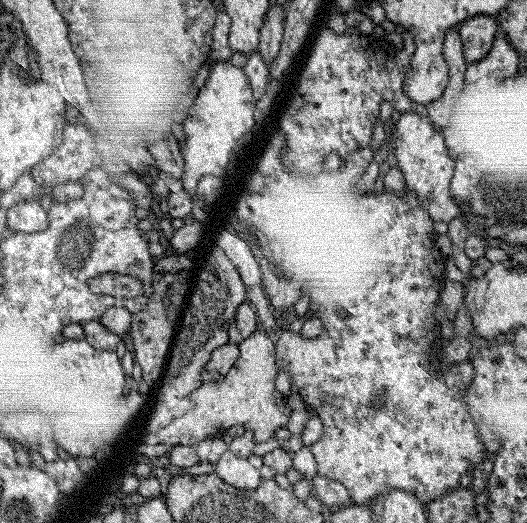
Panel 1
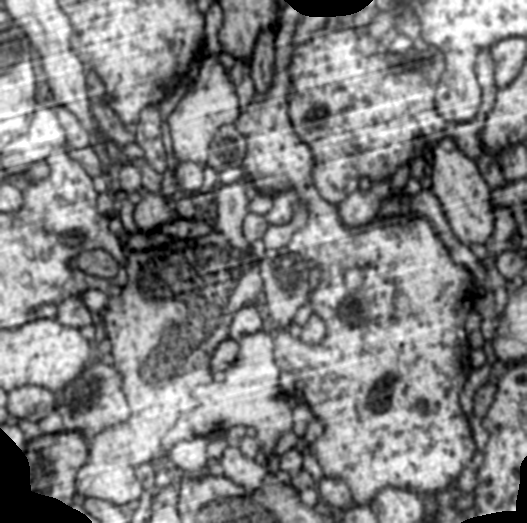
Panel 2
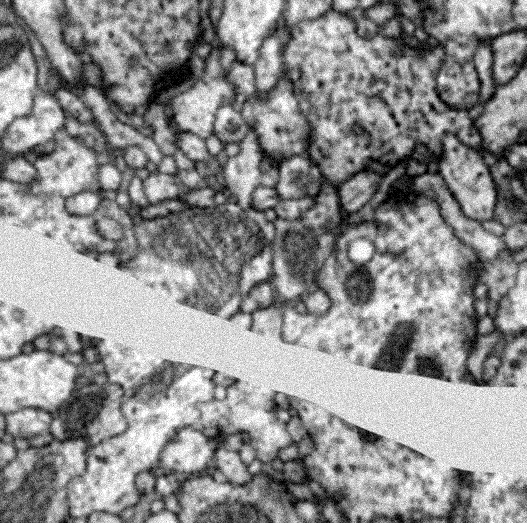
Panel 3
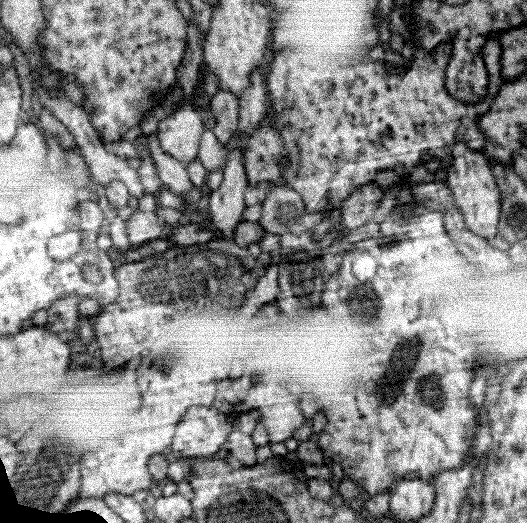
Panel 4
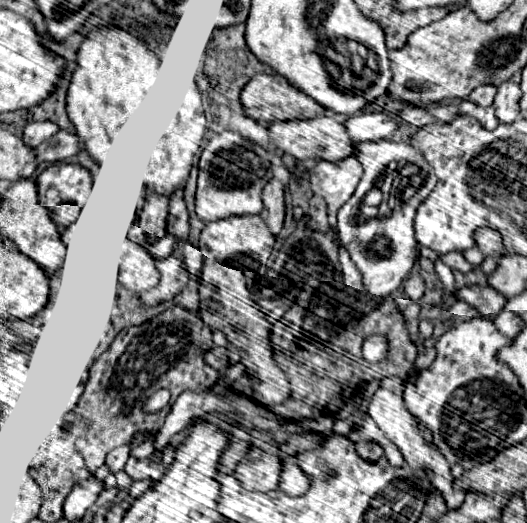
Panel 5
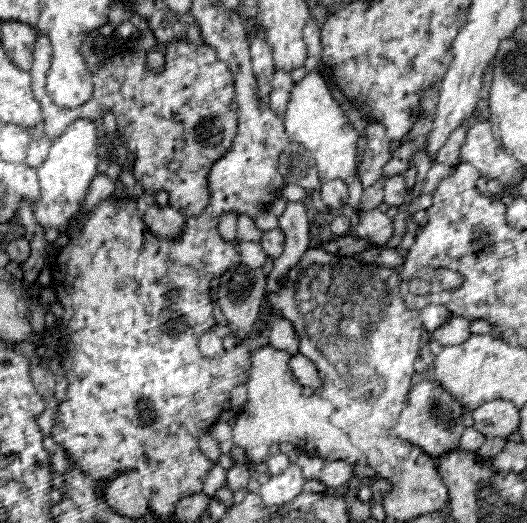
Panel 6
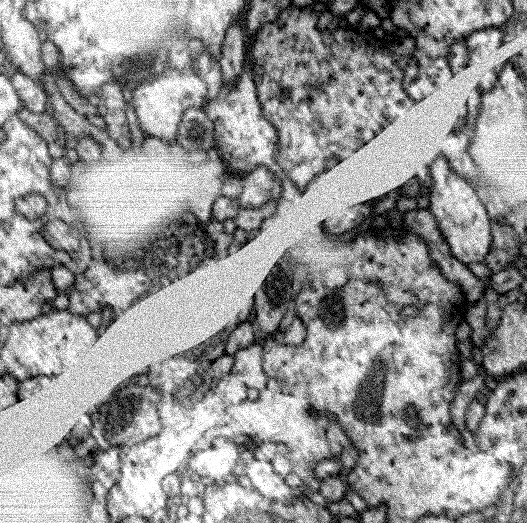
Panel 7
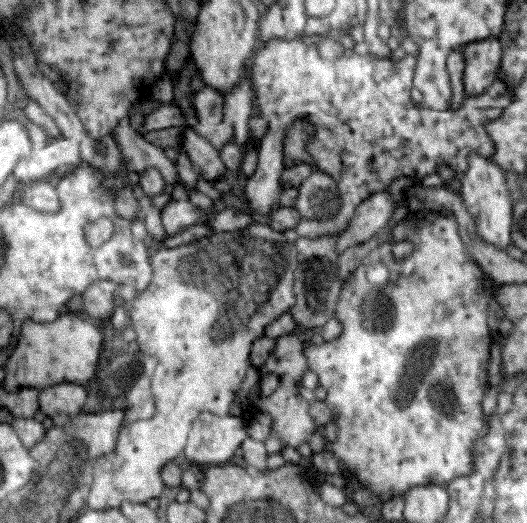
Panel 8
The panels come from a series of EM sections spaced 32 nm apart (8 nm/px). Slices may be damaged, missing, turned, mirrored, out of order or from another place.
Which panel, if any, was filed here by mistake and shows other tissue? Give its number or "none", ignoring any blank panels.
5

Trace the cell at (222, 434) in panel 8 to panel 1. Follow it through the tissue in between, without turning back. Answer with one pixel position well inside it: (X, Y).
(183, 457)

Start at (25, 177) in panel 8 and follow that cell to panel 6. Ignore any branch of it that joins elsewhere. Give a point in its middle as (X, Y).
(479, 149)

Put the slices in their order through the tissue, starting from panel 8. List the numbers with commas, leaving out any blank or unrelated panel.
8, 4, 3, 7, 2, 6, 1

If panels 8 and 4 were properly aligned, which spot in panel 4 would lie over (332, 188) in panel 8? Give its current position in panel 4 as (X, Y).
(297, 201)

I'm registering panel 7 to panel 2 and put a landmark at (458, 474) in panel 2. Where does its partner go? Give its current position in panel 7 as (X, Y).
(495, 500)

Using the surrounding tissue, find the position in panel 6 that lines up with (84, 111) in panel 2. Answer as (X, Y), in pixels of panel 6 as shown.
(441, 127)

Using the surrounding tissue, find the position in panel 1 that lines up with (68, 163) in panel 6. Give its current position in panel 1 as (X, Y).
(424, 157)

